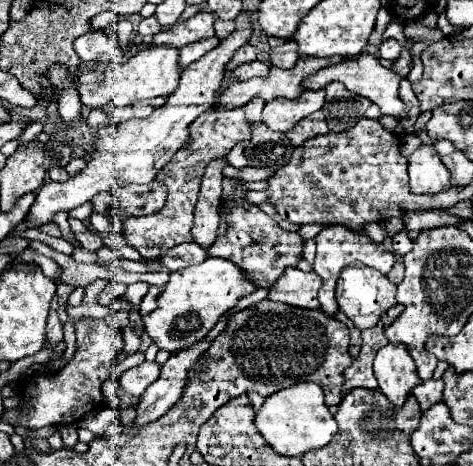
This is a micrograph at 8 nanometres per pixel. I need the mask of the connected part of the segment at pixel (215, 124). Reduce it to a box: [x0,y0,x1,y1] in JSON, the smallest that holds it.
[123,108,251,258]

